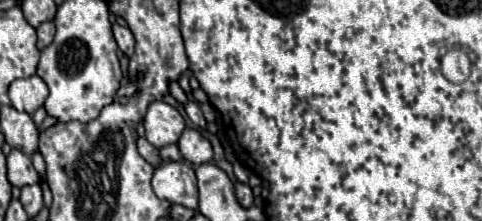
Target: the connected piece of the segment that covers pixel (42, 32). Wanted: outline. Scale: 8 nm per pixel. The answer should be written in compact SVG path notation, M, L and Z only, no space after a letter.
M51 20L43 22L39 28L37 28L37 36L39 36L39 42L37 42L37 48L43 50L47 44L51 44L53 36L55 36L55 24Z

